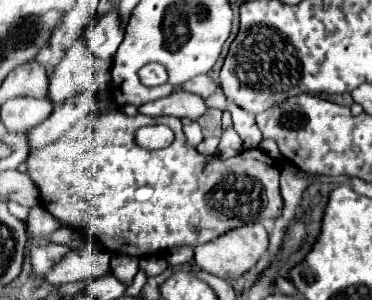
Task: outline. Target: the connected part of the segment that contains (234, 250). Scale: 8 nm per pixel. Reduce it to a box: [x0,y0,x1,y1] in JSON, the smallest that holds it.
[195,223,267,279]

